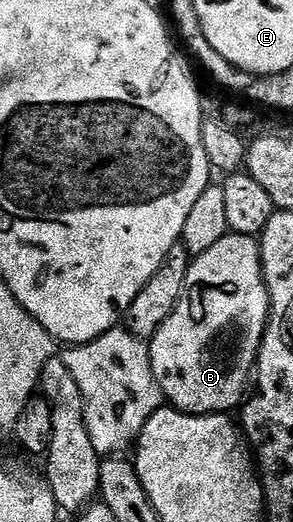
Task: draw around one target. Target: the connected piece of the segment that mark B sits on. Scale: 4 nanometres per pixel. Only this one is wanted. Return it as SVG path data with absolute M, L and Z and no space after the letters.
M228 233L214 248L191 259L178 308L150 340L152 367L160 393L185 414L223 414L245 401L270 316L270 296L260 263L260 243L250 234Z

